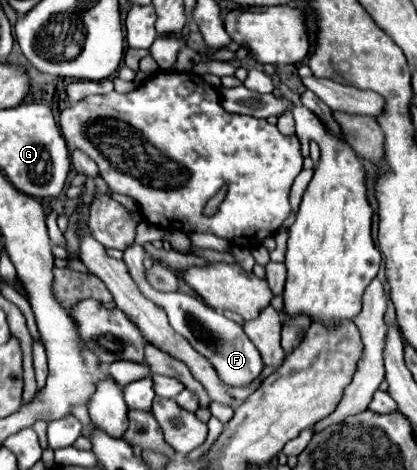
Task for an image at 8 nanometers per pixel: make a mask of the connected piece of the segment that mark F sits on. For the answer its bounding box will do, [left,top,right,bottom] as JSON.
[124,245,264,387]

